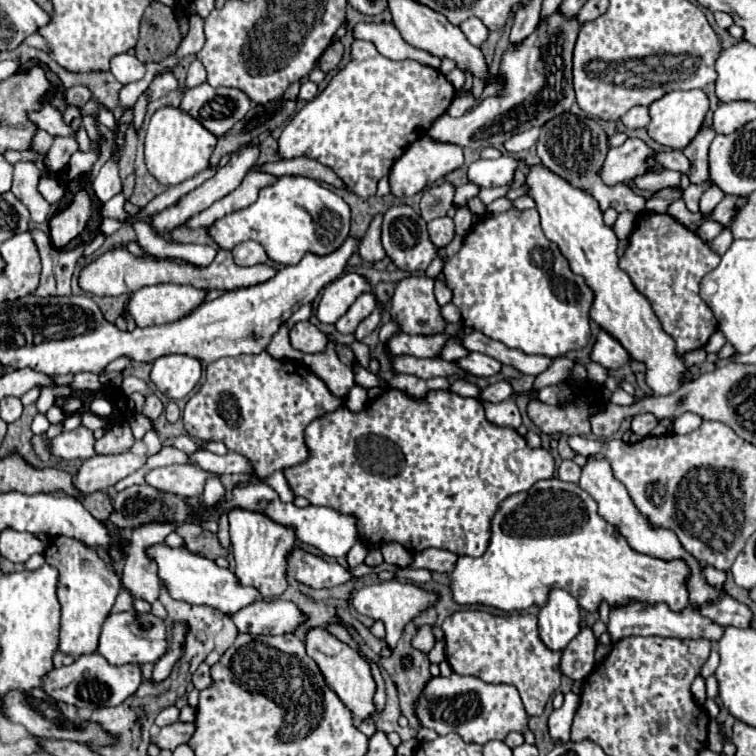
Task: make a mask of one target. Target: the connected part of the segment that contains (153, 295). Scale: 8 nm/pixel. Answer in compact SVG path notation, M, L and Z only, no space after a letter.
M149 285L129 297L121 315L127 313L137 327L171 323L191 313L203 297L205 293L191 289L191 285Z

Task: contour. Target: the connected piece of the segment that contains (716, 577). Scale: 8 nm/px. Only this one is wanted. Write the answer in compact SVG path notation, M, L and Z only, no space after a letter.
M703 565L703 573L707 577L707 581L719 589L723 589L723 581L725 581L725 571L719 571L719 569L713 569L713 567L707 567Z

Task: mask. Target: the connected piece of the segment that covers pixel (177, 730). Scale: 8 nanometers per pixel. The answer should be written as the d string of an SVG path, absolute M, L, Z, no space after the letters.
M171 723L167 727L161 727L157 735L151 737L151 743L155 743L159 749L173 751L177 745L187 743L191 739L191 733L195 731L195 723Z

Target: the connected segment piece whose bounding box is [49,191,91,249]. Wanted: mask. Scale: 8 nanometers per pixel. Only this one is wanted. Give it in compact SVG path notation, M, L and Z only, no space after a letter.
M79 191L75 195L73 203L49 221L53 245L61 249L69 241L73 241L85 229L89 215L91 215L91 199L89 199L87 191Z

